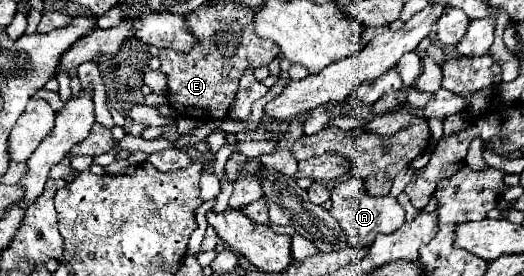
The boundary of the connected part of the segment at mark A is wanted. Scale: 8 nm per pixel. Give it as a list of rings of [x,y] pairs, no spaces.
[[[351,177],[347,181],[337,183],[331,189],[331,201],[333,201],[331,215],[339,221],[343,231],[349,235],[349,245],[355,245],[355,247],[369,247],[379,233],[385,233],[385,235],[393,233],[405,223],[405,211],[397,203],[397,199],[391,195],[371,197],[365,191],[359,177]]]

